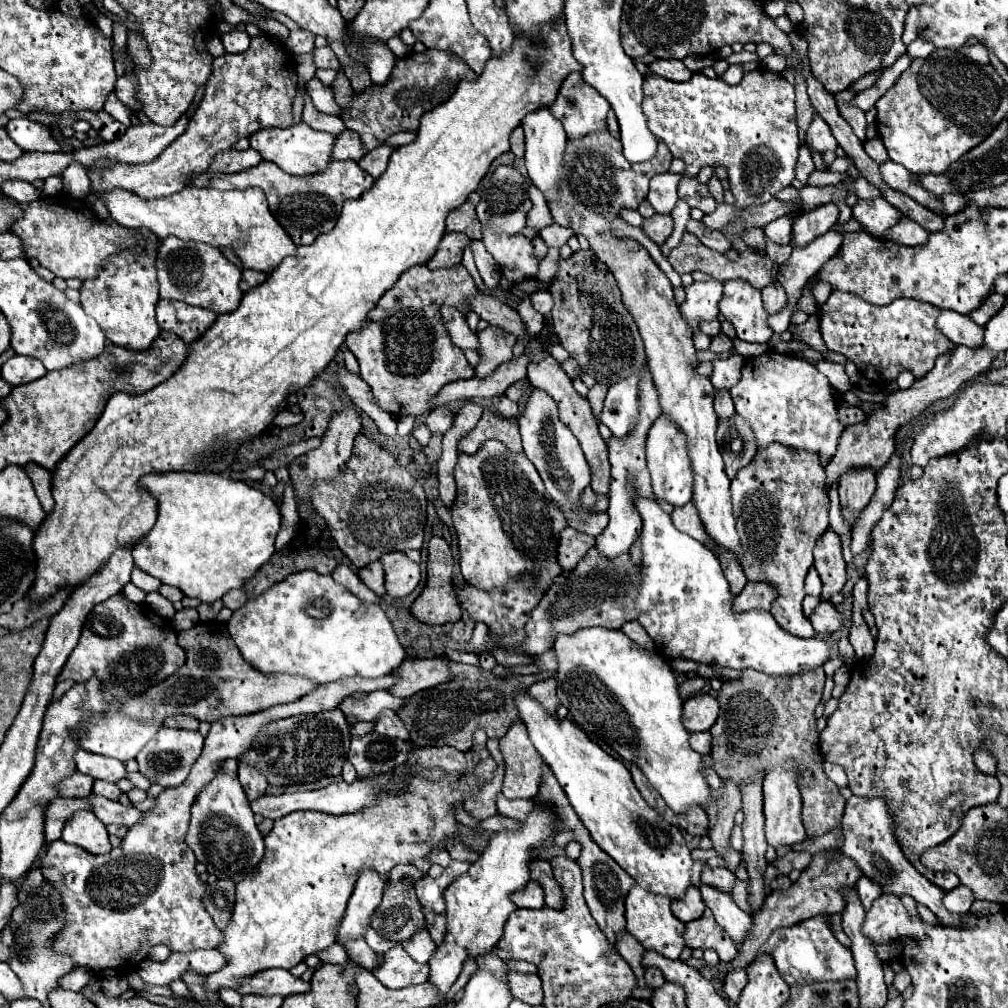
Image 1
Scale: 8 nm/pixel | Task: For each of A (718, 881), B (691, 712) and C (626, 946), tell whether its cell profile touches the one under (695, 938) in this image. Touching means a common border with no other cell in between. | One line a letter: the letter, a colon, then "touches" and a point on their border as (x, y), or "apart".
A: apart
B: apart
C: apart

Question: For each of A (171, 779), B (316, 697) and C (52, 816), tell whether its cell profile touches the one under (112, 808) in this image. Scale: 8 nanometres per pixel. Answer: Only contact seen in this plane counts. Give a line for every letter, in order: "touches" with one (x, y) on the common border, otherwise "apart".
A: apart
B: touches (138, 822)
C: touches (89, 803)

